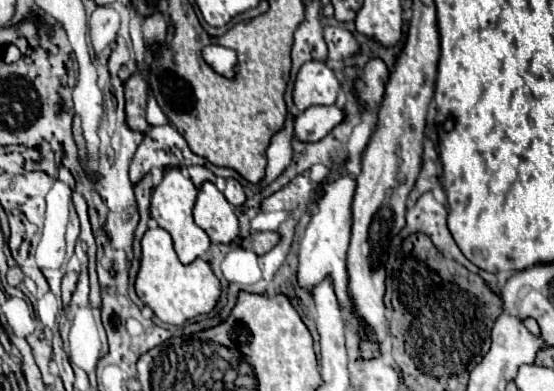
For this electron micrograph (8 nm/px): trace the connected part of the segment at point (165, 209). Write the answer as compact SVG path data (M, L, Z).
M175 166L165 170L159 186L153 188L153 196L151 196L151 216L155 218L155 222L161 228L165 228L171 234L175 252L177 252L177 256L183 264L189 264L195 258L203 256L209 250L209 244L211 244L207 232L203 228L199 228L193 220L191 212L193 212L195 196L197 196L195 184L191 182L191 178L187 174L181 174L181 170L175 168Z

